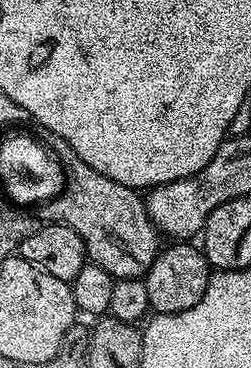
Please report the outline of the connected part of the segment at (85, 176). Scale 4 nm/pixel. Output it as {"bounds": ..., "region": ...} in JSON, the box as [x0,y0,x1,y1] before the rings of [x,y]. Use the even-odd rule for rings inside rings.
{"bounds":[35,127,163,281],"region":[[[38,127],[35,136],[46,151],[57,157],[65,170],[65,187],[40,209],[40,219],[71,226],[71,230],[75,230],[75,234],[83,238],[86,257],[92,263],[103,266],[103,270],[107,270],[114,281],[144,277],[155,262],[157,253],[161,251],[163,240],[145,208],[142,193],[87,166],[87,162],[83,162],[83,158],[79,158],[79,154],[75,154],[75,150],[71,150],[71,146],[67,146],[67,142],[59,138],[59,134]]]}

